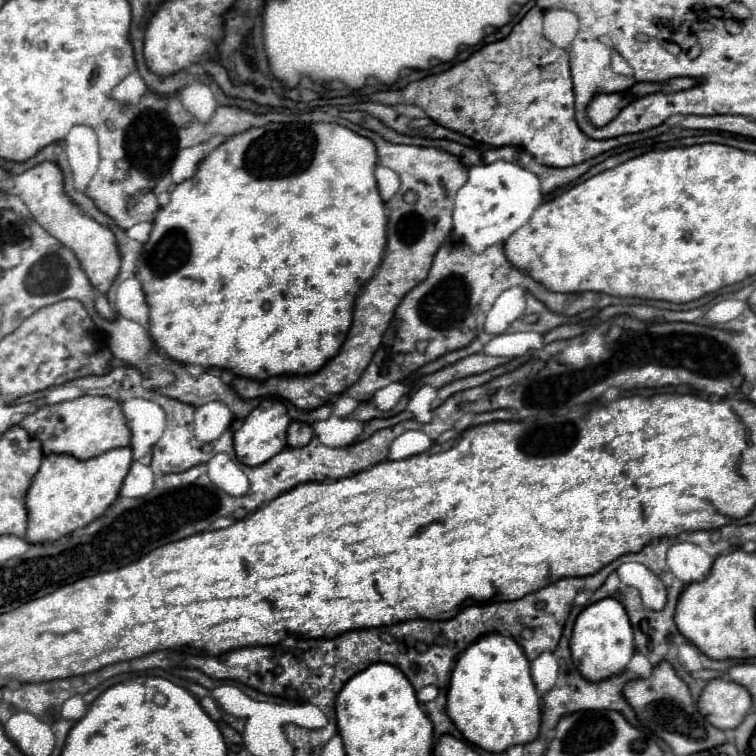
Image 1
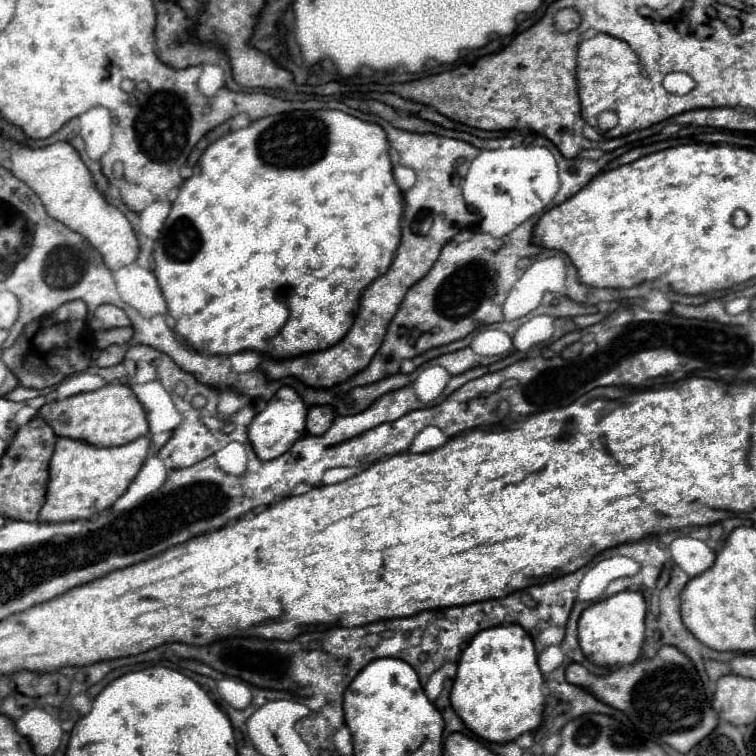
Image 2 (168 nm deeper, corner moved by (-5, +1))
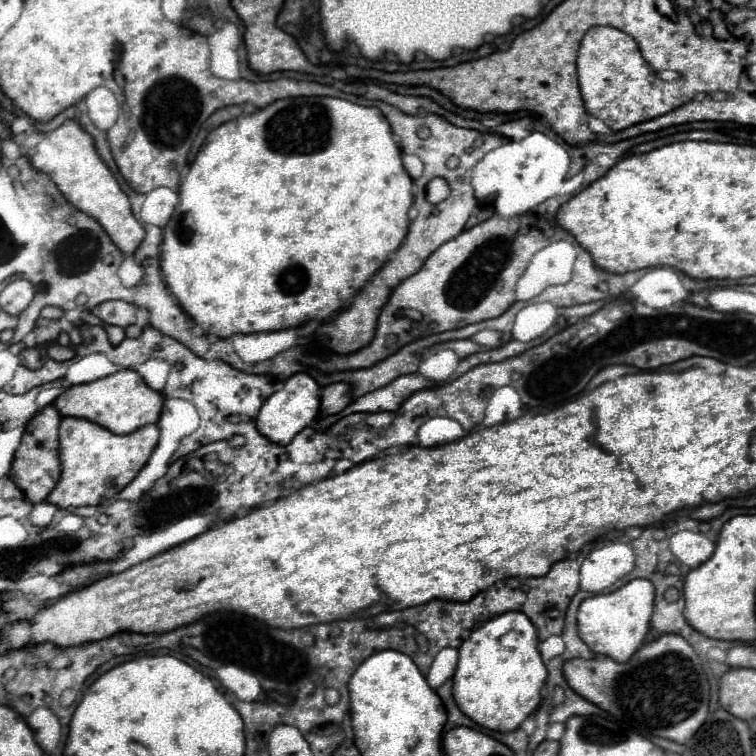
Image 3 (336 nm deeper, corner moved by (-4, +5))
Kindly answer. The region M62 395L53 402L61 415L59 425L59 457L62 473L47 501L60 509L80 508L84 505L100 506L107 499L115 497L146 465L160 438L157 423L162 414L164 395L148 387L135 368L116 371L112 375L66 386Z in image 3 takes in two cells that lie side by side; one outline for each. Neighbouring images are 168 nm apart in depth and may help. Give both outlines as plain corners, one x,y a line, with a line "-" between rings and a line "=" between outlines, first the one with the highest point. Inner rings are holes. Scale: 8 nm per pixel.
121,368
90,383
66,386
61,394
53,402
61,416
88,419
118,435
127,435
144,425
157,424
164,405
164,395
148,387
135,368
=
61,416
59,457
62,473
47,501
64,510
84,505
100,506
136,478
150,459
159,438
157,424
144,425
127,435
118,435
88,419

